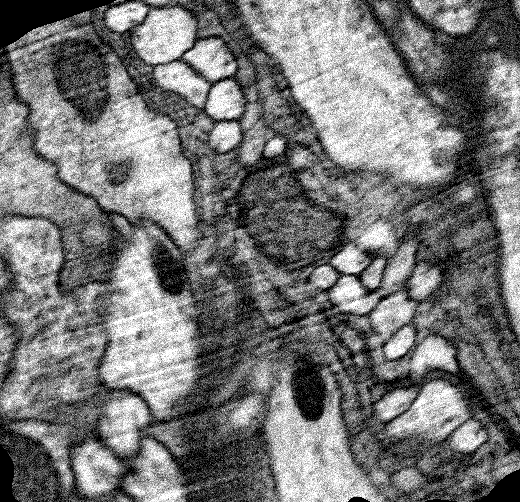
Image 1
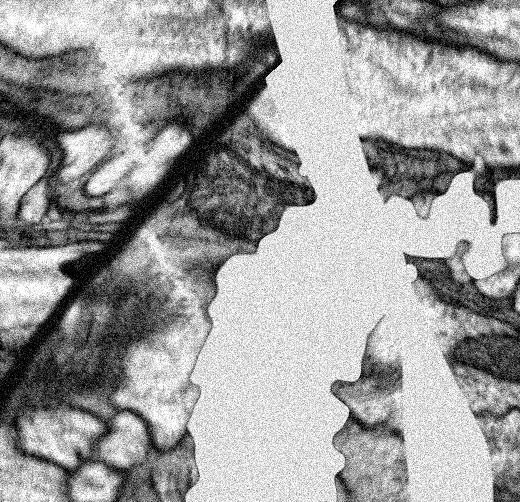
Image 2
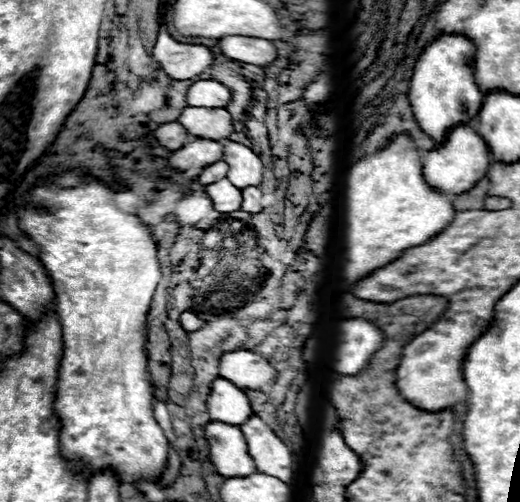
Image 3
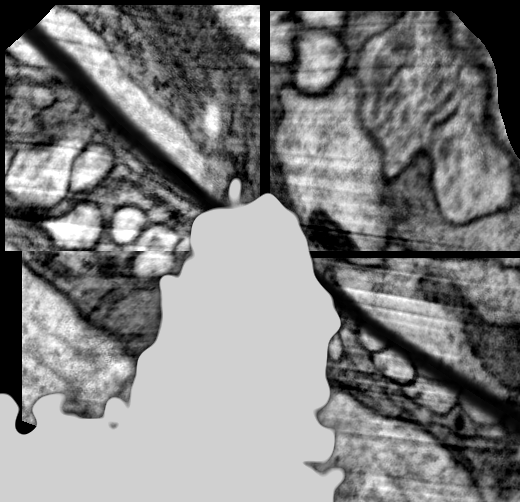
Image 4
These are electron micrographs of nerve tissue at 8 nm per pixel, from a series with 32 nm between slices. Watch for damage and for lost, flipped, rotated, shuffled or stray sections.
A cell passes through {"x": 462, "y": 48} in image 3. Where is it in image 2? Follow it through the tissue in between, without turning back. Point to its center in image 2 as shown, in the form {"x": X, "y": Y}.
{"x": 62, "y": 436}

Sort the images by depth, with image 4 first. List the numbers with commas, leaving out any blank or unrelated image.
4, 2, 1, 3

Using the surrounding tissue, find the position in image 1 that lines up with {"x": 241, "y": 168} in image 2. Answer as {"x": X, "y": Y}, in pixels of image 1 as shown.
{"x": 317, "y": 214}

